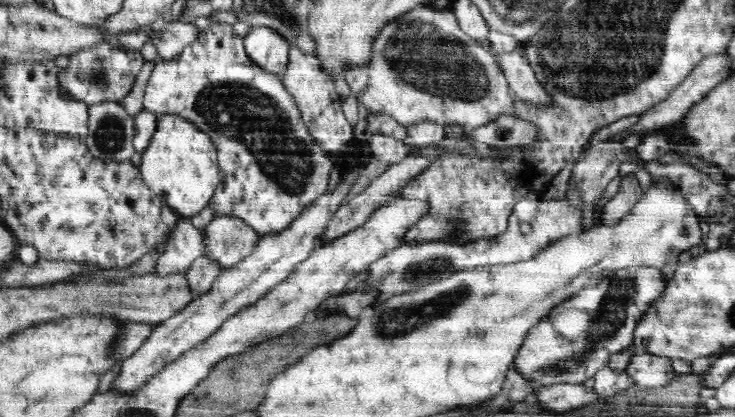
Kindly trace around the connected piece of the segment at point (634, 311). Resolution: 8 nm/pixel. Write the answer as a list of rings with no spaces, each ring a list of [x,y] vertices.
[[[632,266],[615,270],[596,286],[583,288],[572,298],[555,306],[546,317],[542,317],[536,325],[528,329],[511,366],[514,366],[524,378],[531,379],[534,390],[536,386],[542,388],[552,384],[584,385],[597,370],[606,366],[610,356],[632,348],[633,332],[637,322],[641,321],[642,313],[648,310],[654,299],[665,289],[666,278],[656,267],[658,266]]]

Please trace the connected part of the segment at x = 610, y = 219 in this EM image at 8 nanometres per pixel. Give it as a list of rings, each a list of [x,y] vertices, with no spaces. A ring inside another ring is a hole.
[[[628,174],[620,182],[620,190],[602,208],[600,225],[613,226],[630,214],[632,207],[640,202],[643,192],[633,174]]]

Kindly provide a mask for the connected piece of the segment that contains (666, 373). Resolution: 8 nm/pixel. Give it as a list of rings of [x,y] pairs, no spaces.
[[[638,351],[632,354],[625,372],[644,388],[667,385],[675,377],[671,359]]]

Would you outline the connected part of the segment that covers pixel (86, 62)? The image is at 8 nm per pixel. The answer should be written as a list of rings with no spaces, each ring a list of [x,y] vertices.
[[[109,43],[94,44],[70,55],[69,65],[61,69],[57,79],[64,93],[86,105],[96,105],[102,100],[122,103],[124,98],[128,98],[132,87],[136,86],[136,77],[144,62],[140,50],[133,51]]]

